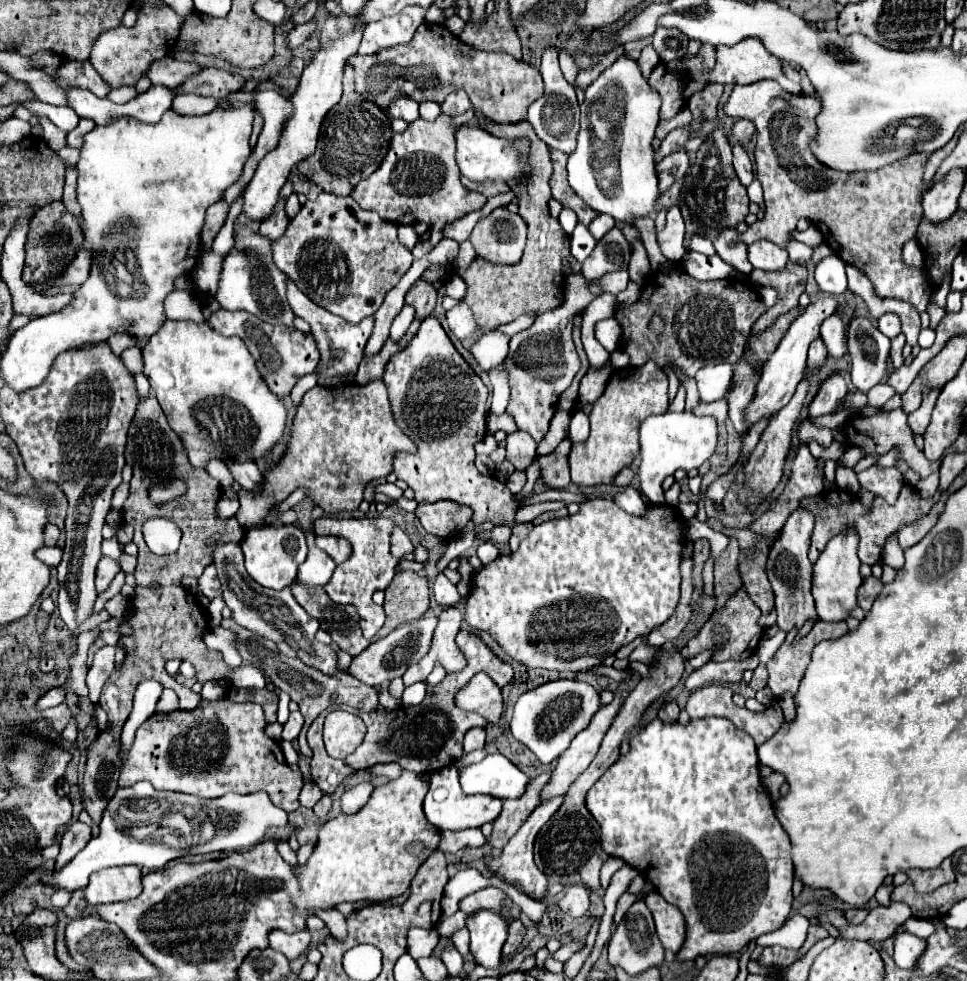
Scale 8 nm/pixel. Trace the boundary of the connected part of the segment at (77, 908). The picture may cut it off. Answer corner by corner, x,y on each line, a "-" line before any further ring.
78,890
78,892
72,892
72,898
70,898
70,904
64,908
64,914
68,918
80,918
86,910
86,898
84,898
84,890

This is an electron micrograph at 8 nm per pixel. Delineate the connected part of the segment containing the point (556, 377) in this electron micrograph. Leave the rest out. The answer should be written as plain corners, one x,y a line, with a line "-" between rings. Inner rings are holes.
580,272
566,278
565,288
564,304
556,310
540,314
528,330
518,332
510,340
510,352
504,360
510,382
510,402
506,414
512,416
516,426
528,432
536,442
540,442
548,432
550,418
558,406
558,396
570,386
572,378
580,370
580,360
572,344
572,318
576,312
584,312
596,297
589,291
589,283

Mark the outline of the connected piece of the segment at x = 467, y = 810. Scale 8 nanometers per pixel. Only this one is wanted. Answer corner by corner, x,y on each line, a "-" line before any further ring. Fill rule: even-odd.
446,766
430,776
430,790
424,800
424,814
430,824
434,824
438,830
462,830
462,828
474,828
482,826
486,822
492,822
502,810
502,800
494,796
466,796
460,790
456,768

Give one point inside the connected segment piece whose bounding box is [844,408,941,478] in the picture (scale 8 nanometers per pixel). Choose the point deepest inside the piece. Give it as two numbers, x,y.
880,433

